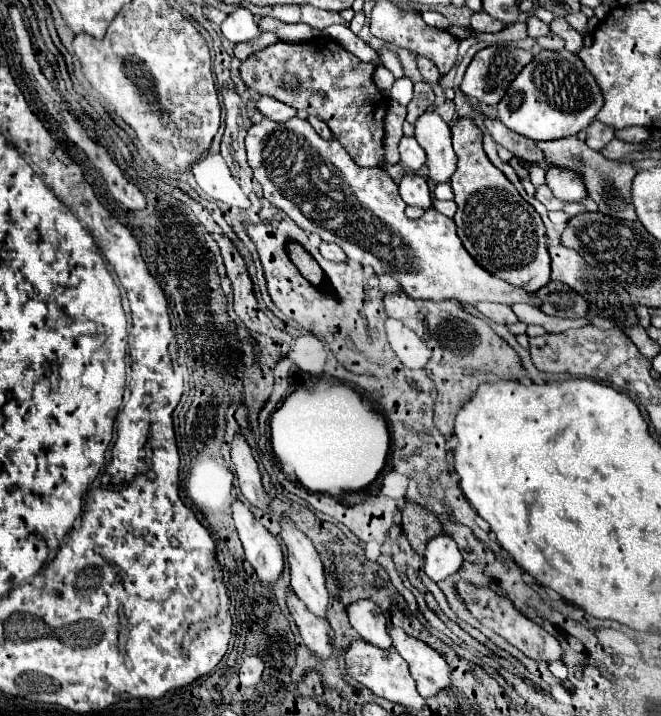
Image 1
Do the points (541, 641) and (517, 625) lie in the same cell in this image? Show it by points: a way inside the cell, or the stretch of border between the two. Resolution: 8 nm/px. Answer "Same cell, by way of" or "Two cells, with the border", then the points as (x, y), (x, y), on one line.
Same cell, by way of (529, 635)

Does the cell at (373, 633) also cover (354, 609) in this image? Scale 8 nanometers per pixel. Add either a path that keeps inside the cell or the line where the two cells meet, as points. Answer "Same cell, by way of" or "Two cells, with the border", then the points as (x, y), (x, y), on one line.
Same cell, by way of (368, 619)

